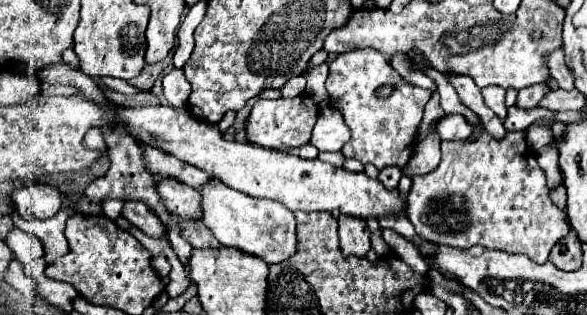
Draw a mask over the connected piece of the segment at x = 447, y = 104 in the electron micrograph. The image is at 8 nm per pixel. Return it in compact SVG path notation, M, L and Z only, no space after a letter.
M428 69L428 71L424 71L424 73L436 81L438 93L440 93L440 107L444 109L444 113L456 113L456 115L468 117L468 109L460 103L458 93L456 93L456 89L448 83L448 79L446 79L442 73L438 73L436 69Z

